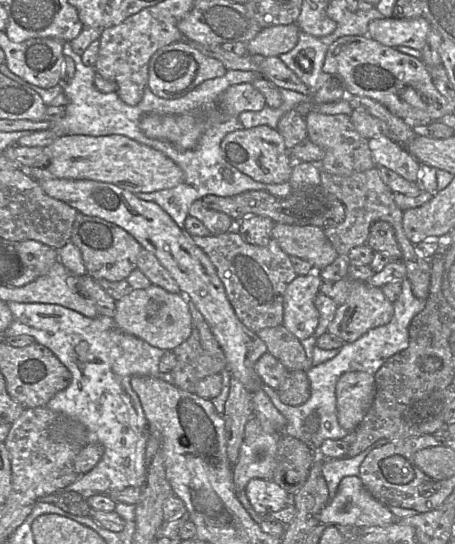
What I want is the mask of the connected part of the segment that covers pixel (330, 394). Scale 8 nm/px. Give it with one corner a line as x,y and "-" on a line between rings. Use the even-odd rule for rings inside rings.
405,278
401,281
401,294
393,303
394,315
389,323
367,331
356,341
345,343
340,349
323,350
314,346
312,353
313,366
306,371
310,381
311,395
302,405
291,406
283,403
277,390
263,384
264,392
278,411
286,418
287,423
282,434
293,436
310,445
310,440
304,437
304,422
312,413
316,413
320,418
320,426
315,434
315,438
323,432
324,427
326,427
324,423
327,423
329,420
331,420
333,428
336,427
345,431
337,419
336,384
338,379
342,374
351,371
363,371
374,375
391,356
405,350
409,346
409,325
411,320
425,308
425,305
426,300
418,299
413,295
410,281
408,278

